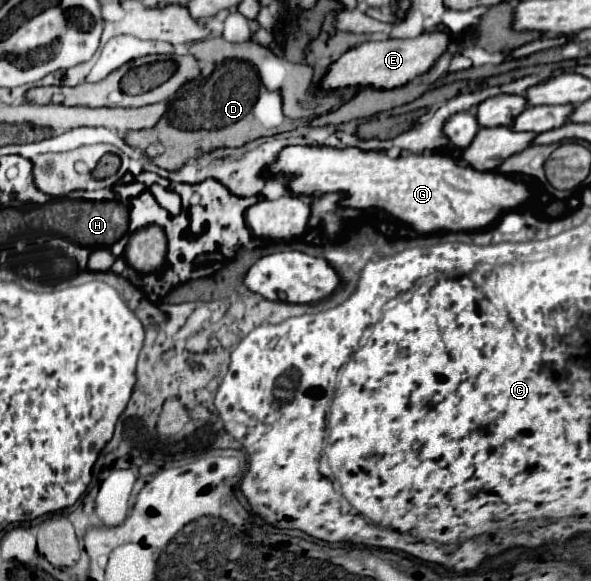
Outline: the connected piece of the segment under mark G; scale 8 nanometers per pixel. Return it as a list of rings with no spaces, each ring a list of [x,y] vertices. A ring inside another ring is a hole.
[[[285,146],[271,164],[263,168],[265,178],[285,178],[287,188],[293,196],[323,196],[329,192],[339,192],[343,198],[341,206],[349,208],[383,208],[397,220],[413,226],[423,234],[437,232],[469,232],[489,228],[503,216],[507,210],[519,206],[527,200],[529,190],[521,182],[513,182],[501,174],[479,172],[471,166],[459,164],[455,158],[445,154],[401,154],[389,158],[379,150],[361,150],[361,148],[333,148],[333,146]]]

